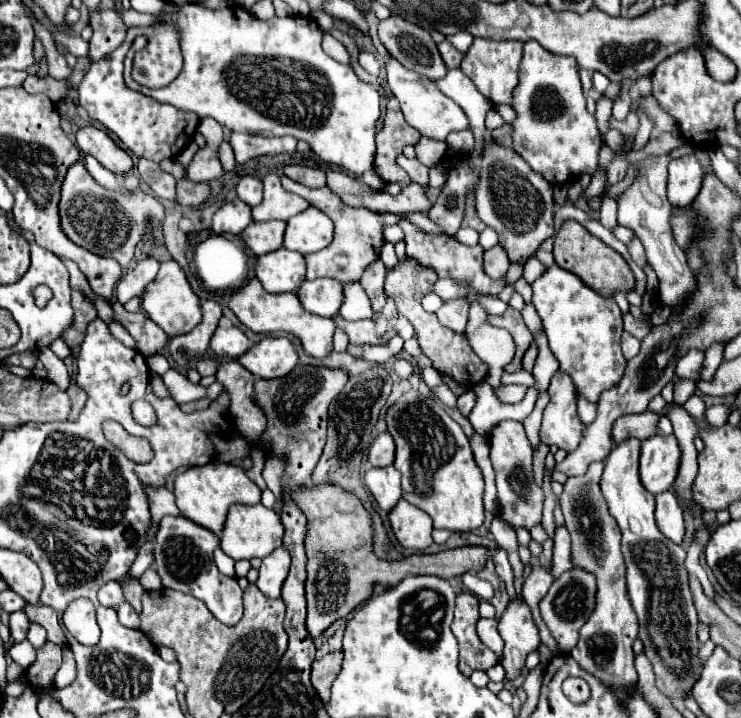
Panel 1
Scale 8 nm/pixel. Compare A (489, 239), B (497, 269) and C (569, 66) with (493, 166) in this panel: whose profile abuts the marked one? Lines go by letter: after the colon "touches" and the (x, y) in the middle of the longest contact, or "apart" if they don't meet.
A: touches (496, 233)
B: touches (505, 253)
C: touches (531, 166)

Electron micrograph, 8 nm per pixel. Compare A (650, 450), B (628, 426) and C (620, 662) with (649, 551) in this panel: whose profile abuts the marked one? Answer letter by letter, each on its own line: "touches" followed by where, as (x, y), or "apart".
A: touches (639, 474)
B: touches (627, 438)
C: touches (621, 553)

